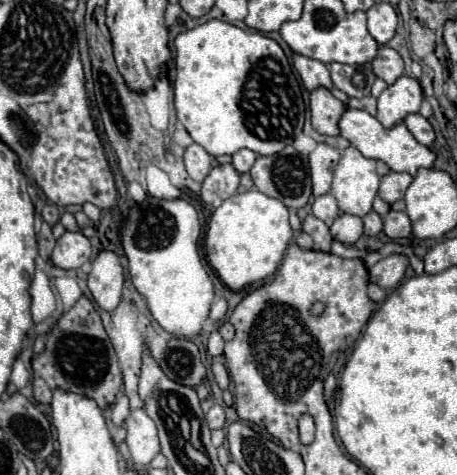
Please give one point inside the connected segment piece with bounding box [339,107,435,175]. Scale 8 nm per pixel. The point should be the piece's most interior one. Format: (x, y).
(395, 145)

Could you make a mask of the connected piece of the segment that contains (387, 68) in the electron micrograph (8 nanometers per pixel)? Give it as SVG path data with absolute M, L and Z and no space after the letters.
M381 45L379 51L377 51L377 57L373 59L373 73L383 79L387 85L395 83L395 79L399 79L403 75L403 59L401 55L387 47L387 45Z

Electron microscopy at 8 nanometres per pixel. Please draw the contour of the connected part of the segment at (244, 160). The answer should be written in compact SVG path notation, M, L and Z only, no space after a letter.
M239 149L235 155L233 155L233 167L239 171L239 173L247 173L253 163L255 163L257 155L251 151L251 149Z

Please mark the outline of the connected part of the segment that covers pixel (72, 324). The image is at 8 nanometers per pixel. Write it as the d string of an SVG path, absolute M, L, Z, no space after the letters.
M81 297L47 335L45 351L33 357L33 393L39 403L51 403L51 393L57 387L81 393L97 401L101 409L115 403L115 393L121 387L121 369L113 345L103 329L101 317L87 297Z

